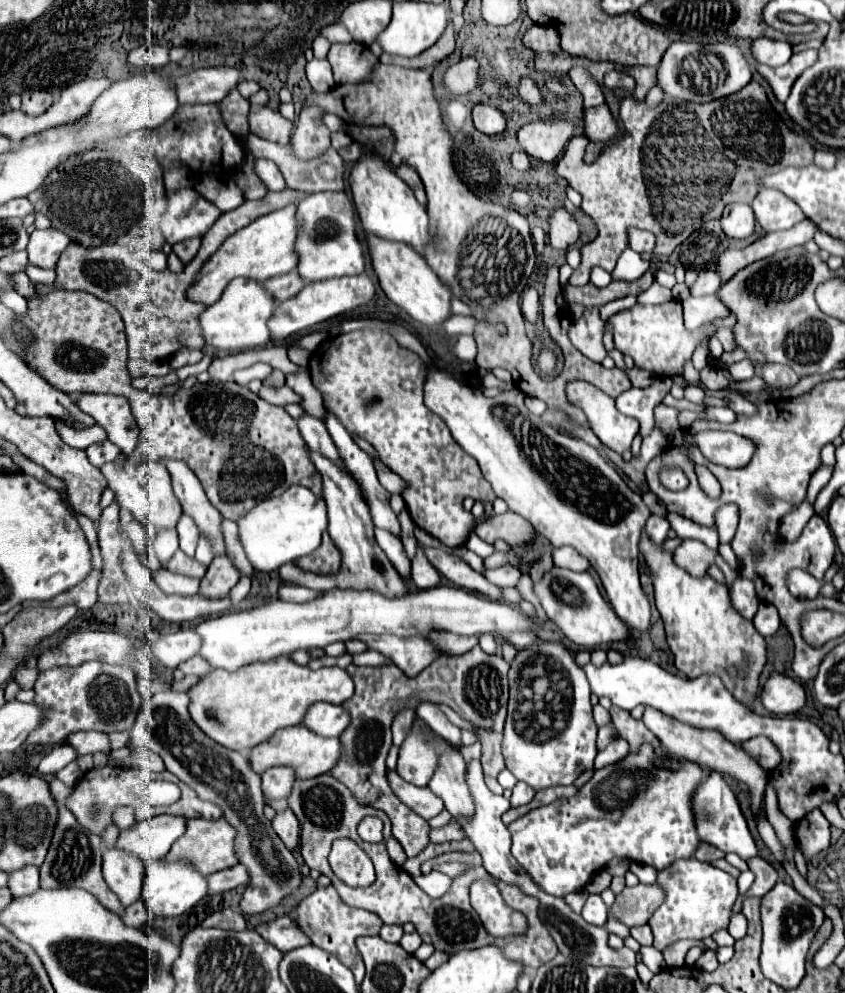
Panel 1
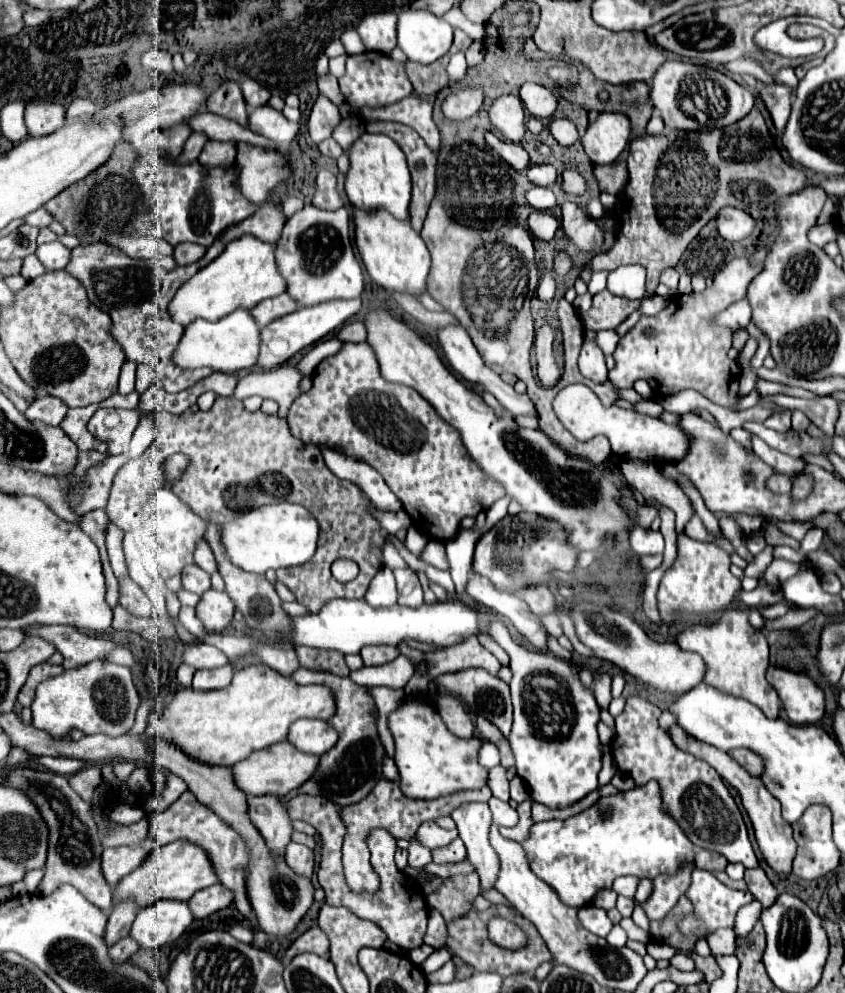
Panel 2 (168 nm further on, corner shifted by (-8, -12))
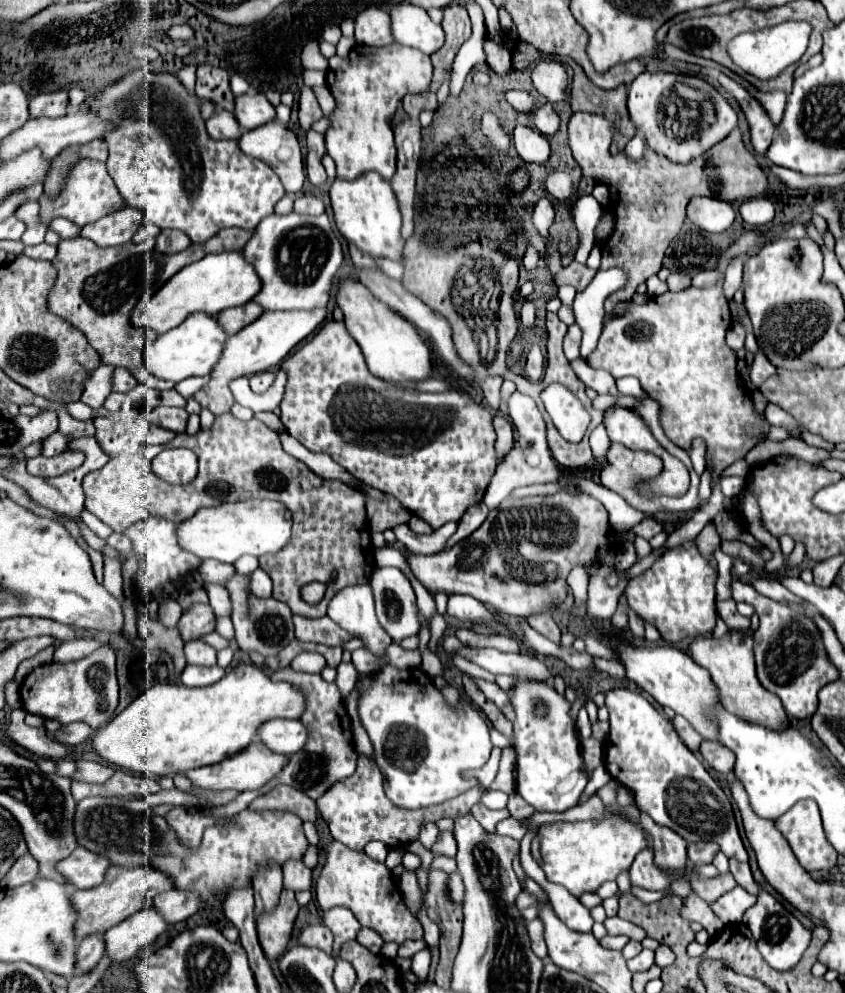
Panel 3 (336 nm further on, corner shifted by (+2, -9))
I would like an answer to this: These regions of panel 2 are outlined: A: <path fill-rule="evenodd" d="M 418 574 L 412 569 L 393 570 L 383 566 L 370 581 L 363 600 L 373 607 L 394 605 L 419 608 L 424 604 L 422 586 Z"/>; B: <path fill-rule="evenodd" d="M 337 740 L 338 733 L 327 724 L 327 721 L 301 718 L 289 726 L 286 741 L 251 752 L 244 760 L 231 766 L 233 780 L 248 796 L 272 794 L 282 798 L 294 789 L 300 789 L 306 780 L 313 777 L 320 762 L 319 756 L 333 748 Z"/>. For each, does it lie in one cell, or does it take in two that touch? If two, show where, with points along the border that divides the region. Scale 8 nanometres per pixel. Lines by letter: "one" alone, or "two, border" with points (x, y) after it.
A: two, border (393, 571), (397, 591), (397, 604)
B: two, border (286, 741), (300, 751), (313, 753), (318, 756)

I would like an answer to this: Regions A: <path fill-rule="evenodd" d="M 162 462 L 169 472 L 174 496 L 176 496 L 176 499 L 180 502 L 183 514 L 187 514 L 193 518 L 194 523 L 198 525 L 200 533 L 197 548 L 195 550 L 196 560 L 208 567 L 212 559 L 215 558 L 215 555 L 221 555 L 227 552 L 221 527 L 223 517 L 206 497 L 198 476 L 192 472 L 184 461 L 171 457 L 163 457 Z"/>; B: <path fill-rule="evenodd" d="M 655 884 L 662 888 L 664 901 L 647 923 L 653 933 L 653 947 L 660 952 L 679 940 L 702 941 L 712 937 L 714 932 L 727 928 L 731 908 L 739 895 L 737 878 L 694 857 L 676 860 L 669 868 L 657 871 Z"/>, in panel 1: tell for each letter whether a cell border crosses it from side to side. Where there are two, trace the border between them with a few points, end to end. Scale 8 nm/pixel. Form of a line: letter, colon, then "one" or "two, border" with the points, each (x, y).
A: two, border (200, 532), (208, 537), (215, 554)
B: one

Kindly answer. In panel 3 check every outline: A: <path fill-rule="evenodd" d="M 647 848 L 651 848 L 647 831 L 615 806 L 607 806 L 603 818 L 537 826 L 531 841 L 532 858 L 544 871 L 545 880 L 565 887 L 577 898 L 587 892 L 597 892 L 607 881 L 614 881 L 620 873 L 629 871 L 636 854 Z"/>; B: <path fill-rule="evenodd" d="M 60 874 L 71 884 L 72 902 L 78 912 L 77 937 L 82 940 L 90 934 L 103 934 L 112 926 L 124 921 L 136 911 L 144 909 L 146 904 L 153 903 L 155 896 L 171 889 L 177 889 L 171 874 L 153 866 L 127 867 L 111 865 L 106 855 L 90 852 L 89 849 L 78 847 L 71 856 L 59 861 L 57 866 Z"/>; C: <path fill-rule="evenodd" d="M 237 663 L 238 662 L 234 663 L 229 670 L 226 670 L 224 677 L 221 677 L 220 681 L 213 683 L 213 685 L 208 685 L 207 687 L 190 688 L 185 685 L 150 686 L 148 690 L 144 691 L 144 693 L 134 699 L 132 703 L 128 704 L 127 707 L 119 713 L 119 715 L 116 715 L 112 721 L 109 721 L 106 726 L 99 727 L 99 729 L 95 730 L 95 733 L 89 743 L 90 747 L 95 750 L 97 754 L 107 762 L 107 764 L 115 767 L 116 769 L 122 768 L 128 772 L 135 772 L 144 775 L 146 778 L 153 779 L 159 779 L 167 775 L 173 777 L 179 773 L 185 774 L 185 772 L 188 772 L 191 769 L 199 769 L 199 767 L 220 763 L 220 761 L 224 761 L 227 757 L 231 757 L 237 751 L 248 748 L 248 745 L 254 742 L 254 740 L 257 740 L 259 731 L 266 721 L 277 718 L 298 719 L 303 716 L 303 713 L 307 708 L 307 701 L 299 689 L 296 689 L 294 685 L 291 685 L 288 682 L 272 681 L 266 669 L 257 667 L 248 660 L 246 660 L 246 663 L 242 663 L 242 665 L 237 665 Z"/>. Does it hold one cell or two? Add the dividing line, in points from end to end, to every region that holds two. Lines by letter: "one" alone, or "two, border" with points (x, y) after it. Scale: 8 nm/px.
A: one
B: two, border (111, 865), (97, 885), (91, 888), (72, 889)
C: one

